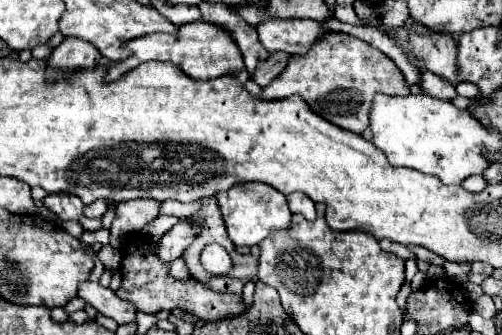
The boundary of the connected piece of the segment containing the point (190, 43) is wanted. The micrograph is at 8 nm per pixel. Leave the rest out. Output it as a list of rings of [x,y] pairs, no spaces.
[[[195,20],[195,22],[179,26],[177,34],[175,32],[173,34],[147,34],[147,36],[133,38],[123,46],[127,50],[131,50],[129,58],[119,60],[119,62],[109,62],[105,58],[99,60],[99,66],[107,68],[107,74],[105,74],[107,82],[119,80],[121,76],[125,76],[125,72],[133,70],[135,66],[139,66],[147,60],[173,60],[173,64],[177,68],[181,68],[193,80],[211,80],[211,78],[219,78],[223,74],[233,74],[243,68],[243,56],[241,56],[237,44],[231,40],[231,36],[227,32],[223,32],[223,28],[219,28],[215,24],[207,24],[205,20]]]

